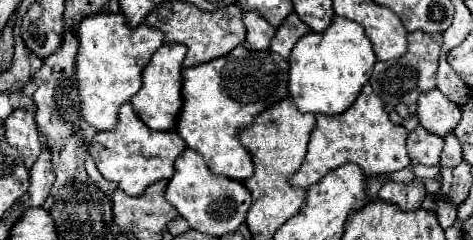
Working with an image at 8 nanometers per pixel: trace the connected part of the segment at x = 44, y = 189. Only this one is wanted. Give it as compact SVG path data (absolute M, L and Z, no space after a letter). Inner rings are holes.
M43 144L41 148L41 156L37 158L37 162L31 168L29 174L29 190L25 194L31 194L31 198L25 198L23 206L19 208L19 214L33 208L33 206L41 206L45 202L45 198L49 196L51 184L55 180L53 174L53 152L49 152L47 144Z

